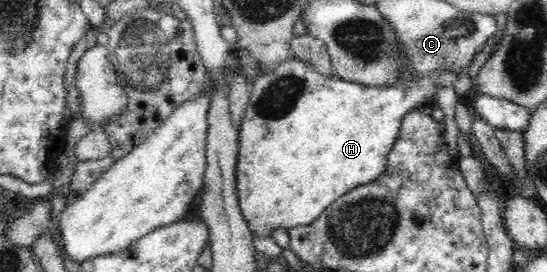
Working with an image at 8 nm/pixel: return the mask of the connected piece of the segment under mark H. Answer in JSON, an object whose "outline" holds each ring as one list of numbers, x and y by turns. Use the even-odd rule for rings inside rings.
{"outline":[[290,58,283,62,283,64,279,64,273,72,257,73,256,77,252,80,251,96,249,102,247,102,244,117,240,120,237,153,237,197,239,197,239,207,248,228,251,230,251,235,265,239,266,237,271,237,274,231,278,229,285,229,288,232,291,228,298,225,312,224,335,200,341,198,341,196,345,196,345,194,359,186,377,180,385,172,385,168,387,168,388,154,399,134,405,114,423,106,429,98,435,96,439,88,450,86,457,78,459,78,457,73,443,69,421,75,412,83,409,83,408,87,403,87,403,85,370,87,369,85,344,80,336,75,323,76,314,69,314,66,310,66,310,64,307,64,303,60,295,58]]}

